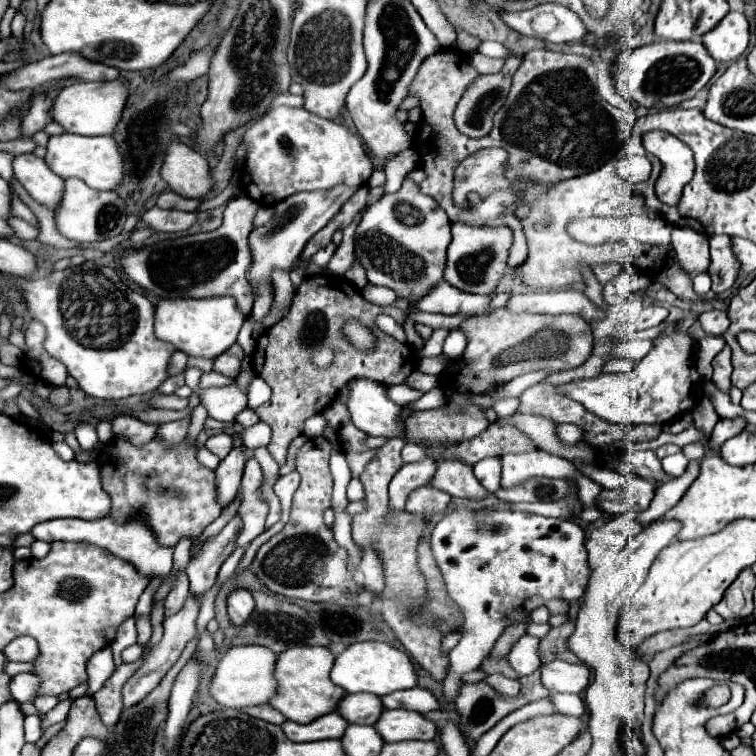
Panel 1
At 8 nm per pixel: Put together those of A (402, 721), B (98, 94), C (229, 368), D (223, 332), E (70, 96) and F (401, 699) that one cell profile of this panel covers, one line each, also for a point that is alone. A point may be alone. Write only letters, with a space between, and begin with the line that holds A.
A
B E
C
D
F

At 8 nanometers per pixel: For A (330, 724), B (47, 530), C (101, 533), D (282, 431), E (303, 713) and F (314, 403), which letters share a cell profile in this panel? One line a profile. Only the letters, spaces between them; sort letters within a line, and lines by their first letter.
A
B C
D F
E

